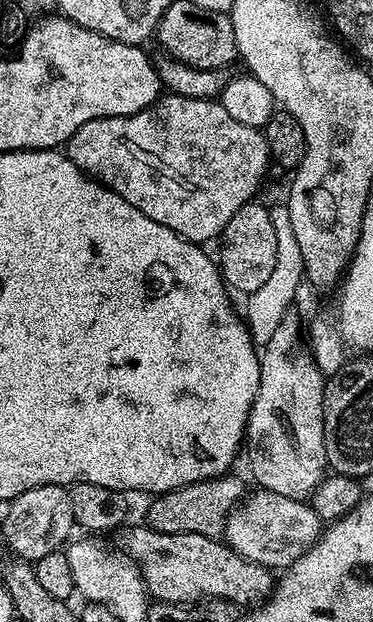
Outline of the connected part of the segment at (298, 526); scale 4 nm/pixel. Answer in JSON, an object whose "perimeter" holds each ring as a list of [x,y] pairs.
{"perimeter":[[[263,489],[253,492],[253,495],[252,492],[245,494],[236,508],[228,514],[223,542],[243,559],[269,569],[287,569],[320,539],[322,520],[303,499],[282,497],[282,493],[270,493]]]}

